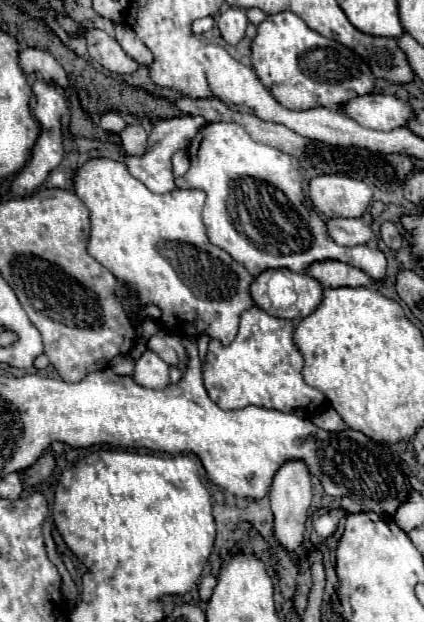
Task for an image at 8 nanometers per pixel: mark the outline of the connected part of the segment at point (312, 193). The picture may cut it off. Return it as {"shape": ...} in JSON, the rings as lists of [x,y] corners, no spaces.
{"shape":[[[343,174],[317,176],[309,182],[309,198],[329,218],[359,218],[371,202],[371,188],[363,180]]]}

